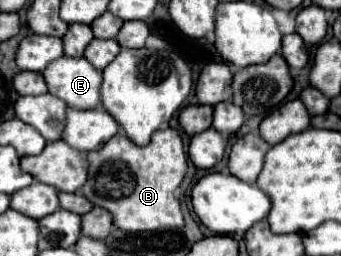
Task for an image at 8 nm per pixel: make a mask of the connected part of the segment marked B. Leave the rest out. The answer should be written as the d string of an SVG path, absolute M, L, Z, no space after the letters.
M157 130L143 148L133 144L127 136L117 134L101 150L91 152L91 156L89 178L81 192L95 206L109 210L117 228L125 232L143 232L185 226L175 190L187 174L187 156L177 130Z

